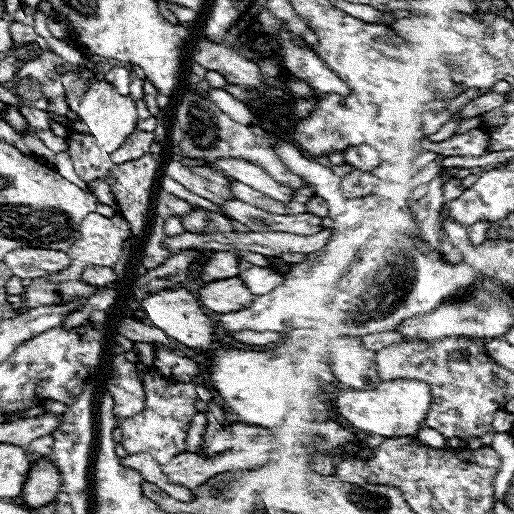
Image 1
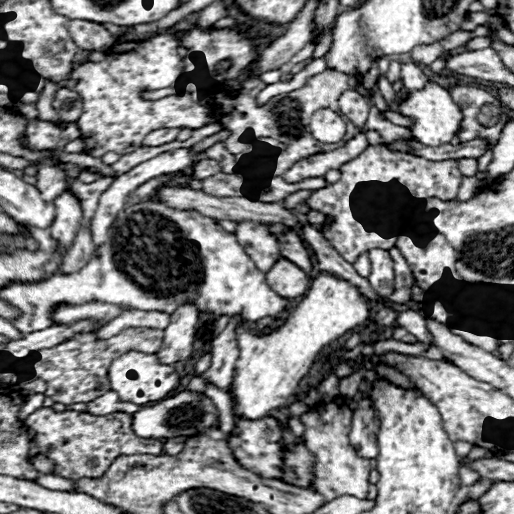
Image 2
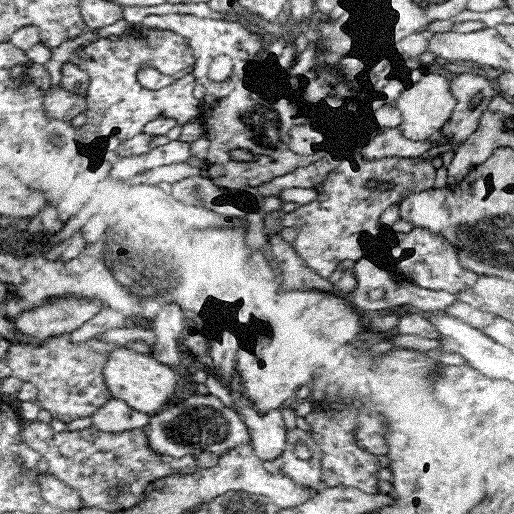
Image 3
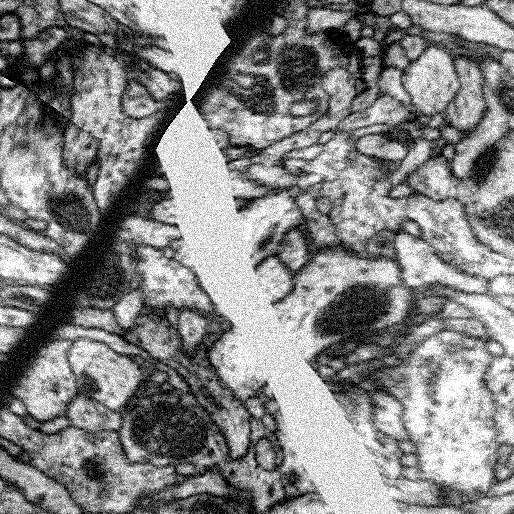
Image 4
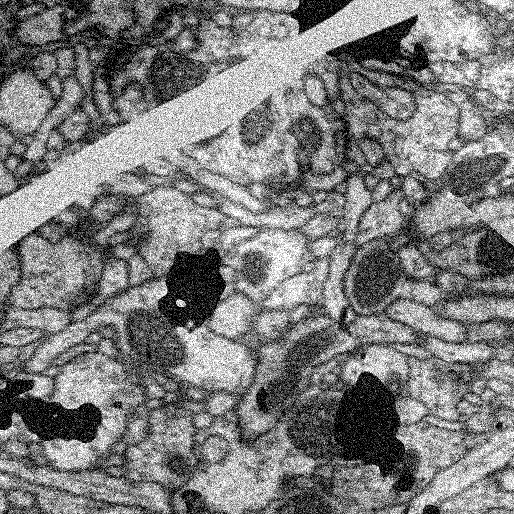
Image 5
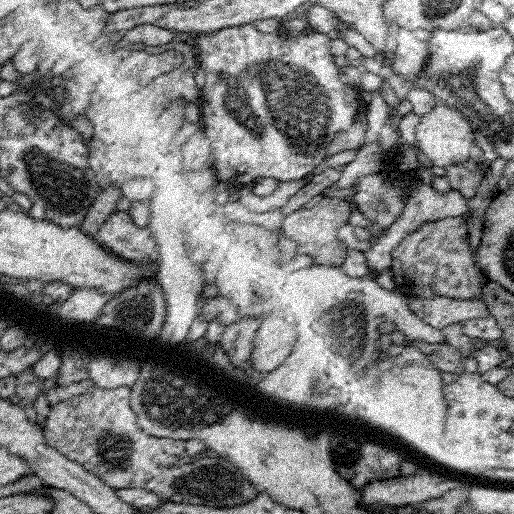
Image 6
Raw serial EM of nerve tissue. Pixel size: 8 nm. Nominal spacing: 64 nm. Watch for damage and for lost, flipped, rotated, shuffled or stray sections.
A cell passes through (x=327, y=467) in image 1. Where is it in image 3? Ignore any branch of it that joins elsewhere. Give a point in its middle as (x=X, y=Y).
(x=208, y=462)

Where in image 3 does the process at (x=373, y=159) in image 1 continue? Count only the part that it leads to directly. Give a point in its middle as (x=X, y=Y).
(x=161, y=126)

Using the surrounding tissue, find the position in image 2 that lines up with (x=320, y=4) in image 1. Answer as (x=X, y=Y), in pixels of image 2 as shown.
(x=175, y=26)

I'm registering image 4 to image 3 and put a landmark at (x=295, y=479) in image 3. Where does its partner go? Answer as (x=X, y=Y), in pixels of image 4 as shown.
(x=259, y=486)

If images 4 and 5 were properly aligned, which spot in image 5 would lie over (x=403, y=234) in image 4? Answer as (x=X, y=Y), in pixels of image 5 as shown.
(x=124, y=266)

